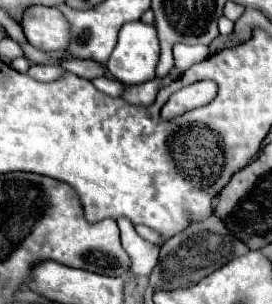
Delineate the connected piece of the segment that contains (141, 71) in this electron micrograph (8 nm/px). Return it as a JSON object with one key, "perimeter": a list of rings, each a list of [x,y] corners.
{"perimeter":[[[136,21],[136,23],[126,23],[120,29],[118,43],[116,43],[106,67],[114,79],[128,83],[128,85],[136,85],[136,83],[144,83],[148,79],[156,77],[158,59],[160,59],[160,45],[158,45],[158,37],[156,37],[156,27]]]}

